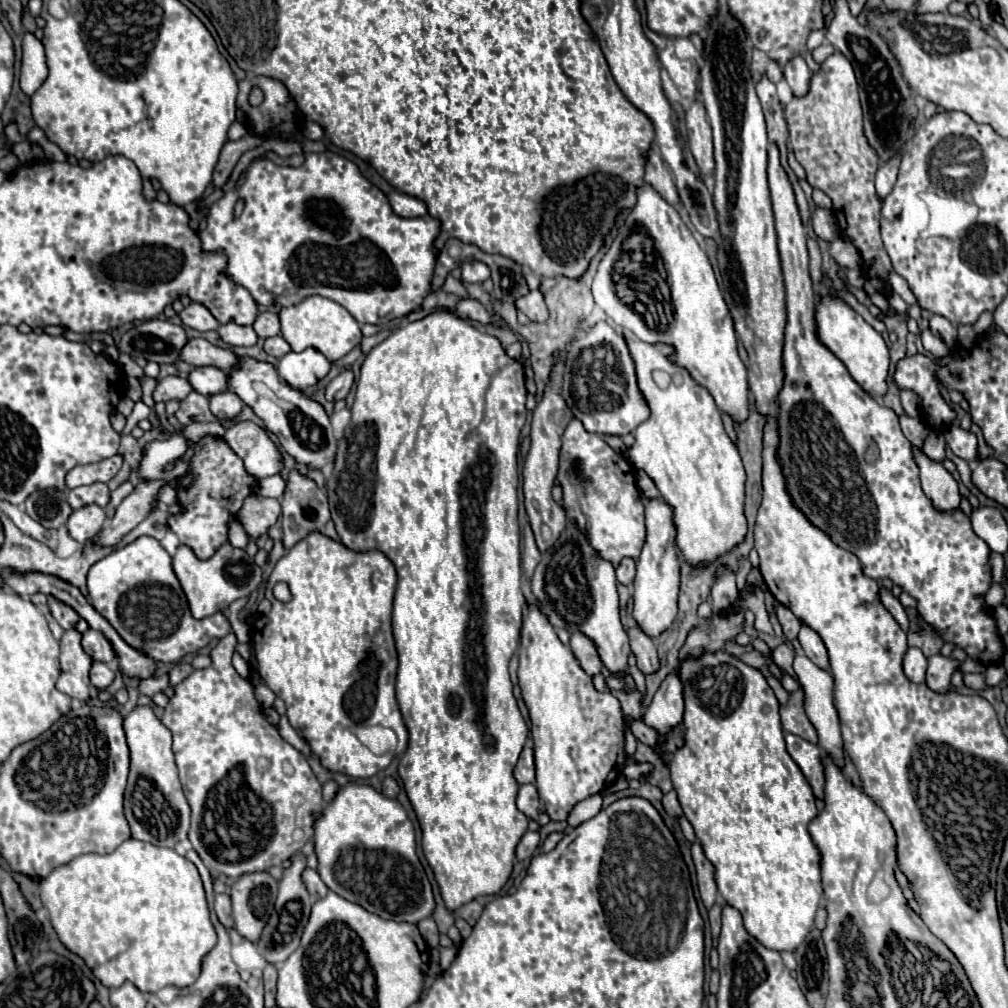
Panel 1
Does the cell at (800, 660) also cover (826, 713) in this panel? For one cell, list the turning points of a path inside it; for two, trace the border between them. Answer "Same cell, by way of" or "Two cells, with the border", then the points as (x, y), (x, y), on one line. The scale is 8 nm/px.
Same cell, by way of (813, 687)

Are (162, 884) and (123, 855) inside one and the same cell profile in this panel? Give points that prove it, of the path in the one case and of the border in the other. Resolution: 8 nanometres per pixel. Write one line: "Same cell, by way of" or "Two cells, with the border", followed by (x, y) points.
Same cell, by way of (150, 883)

